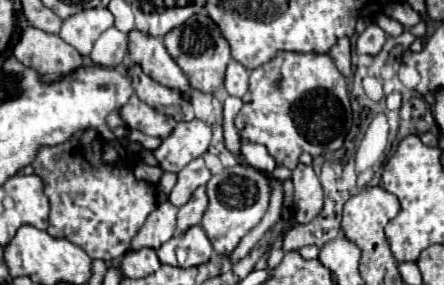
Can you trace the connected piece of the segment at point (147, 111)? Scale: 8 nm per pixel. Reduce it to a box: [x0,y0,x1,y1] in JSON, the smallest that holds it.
[120,95,176,139]

